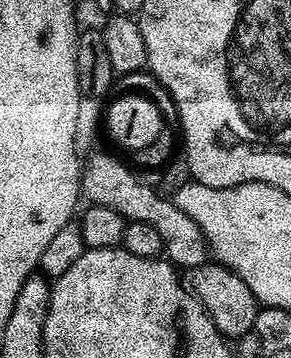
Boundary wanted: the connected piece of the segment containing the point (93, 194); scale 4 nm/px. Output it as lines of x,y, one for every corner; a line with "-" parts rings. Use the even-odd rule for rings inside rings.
93,153
81,173
81,193
91,205
114,208
127,221
153,225
163,238
165,257
178,268
191,270
203,266
209,249
200,225
178,208
173,199
160,196
131,170
110,154

